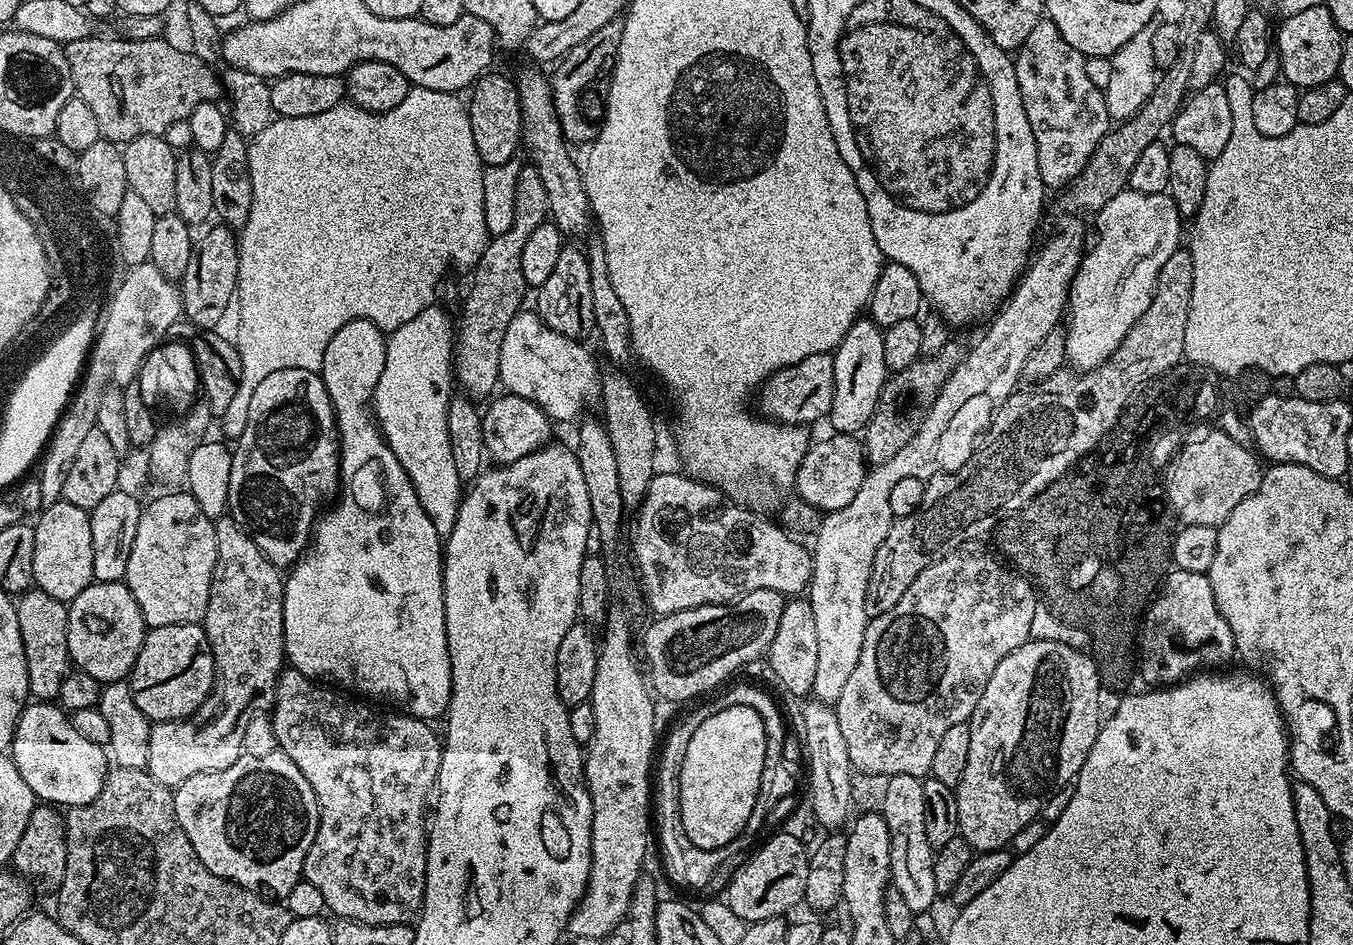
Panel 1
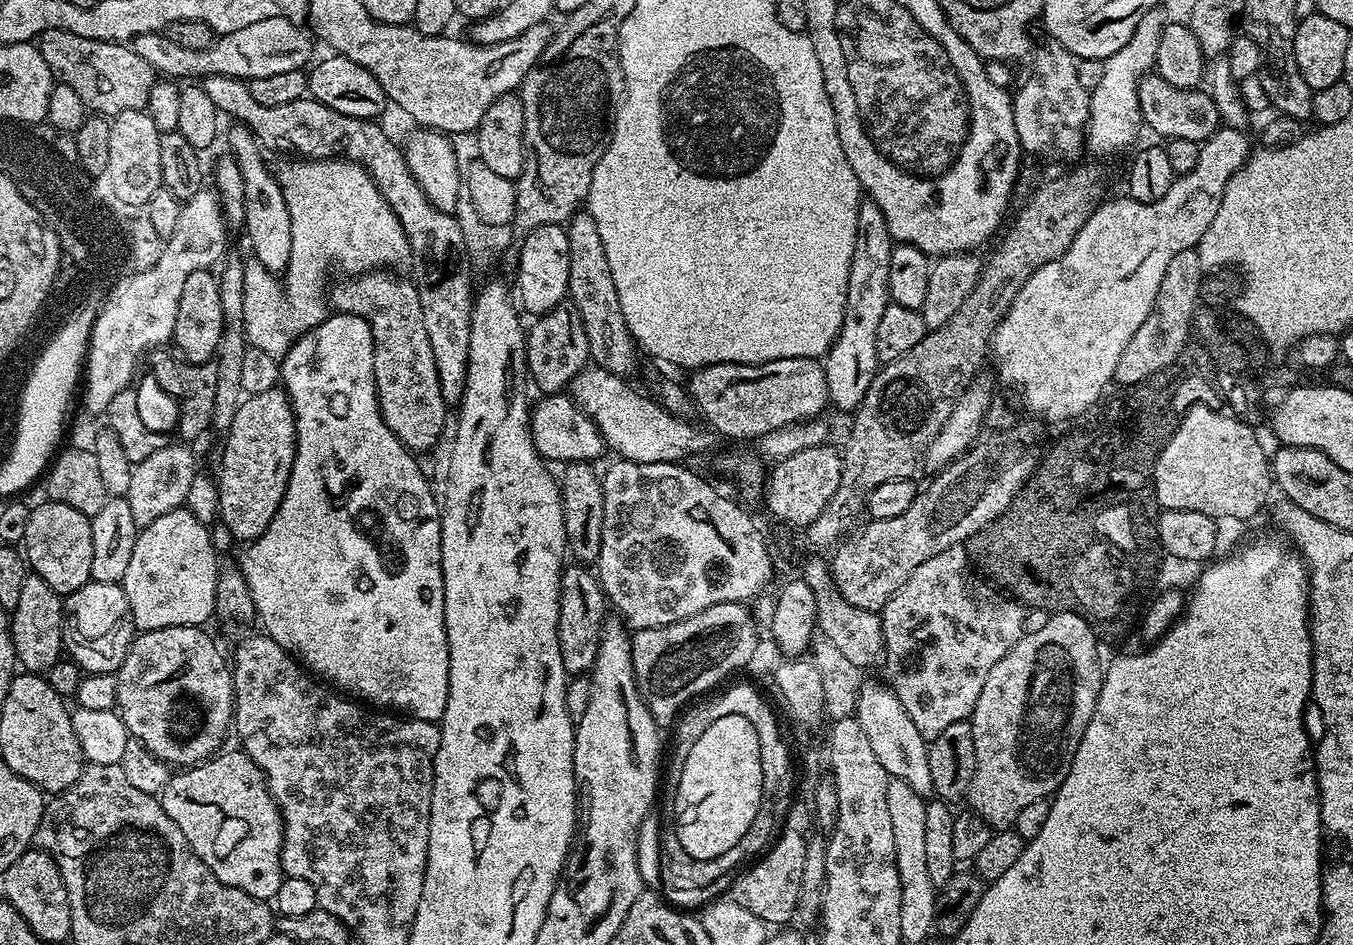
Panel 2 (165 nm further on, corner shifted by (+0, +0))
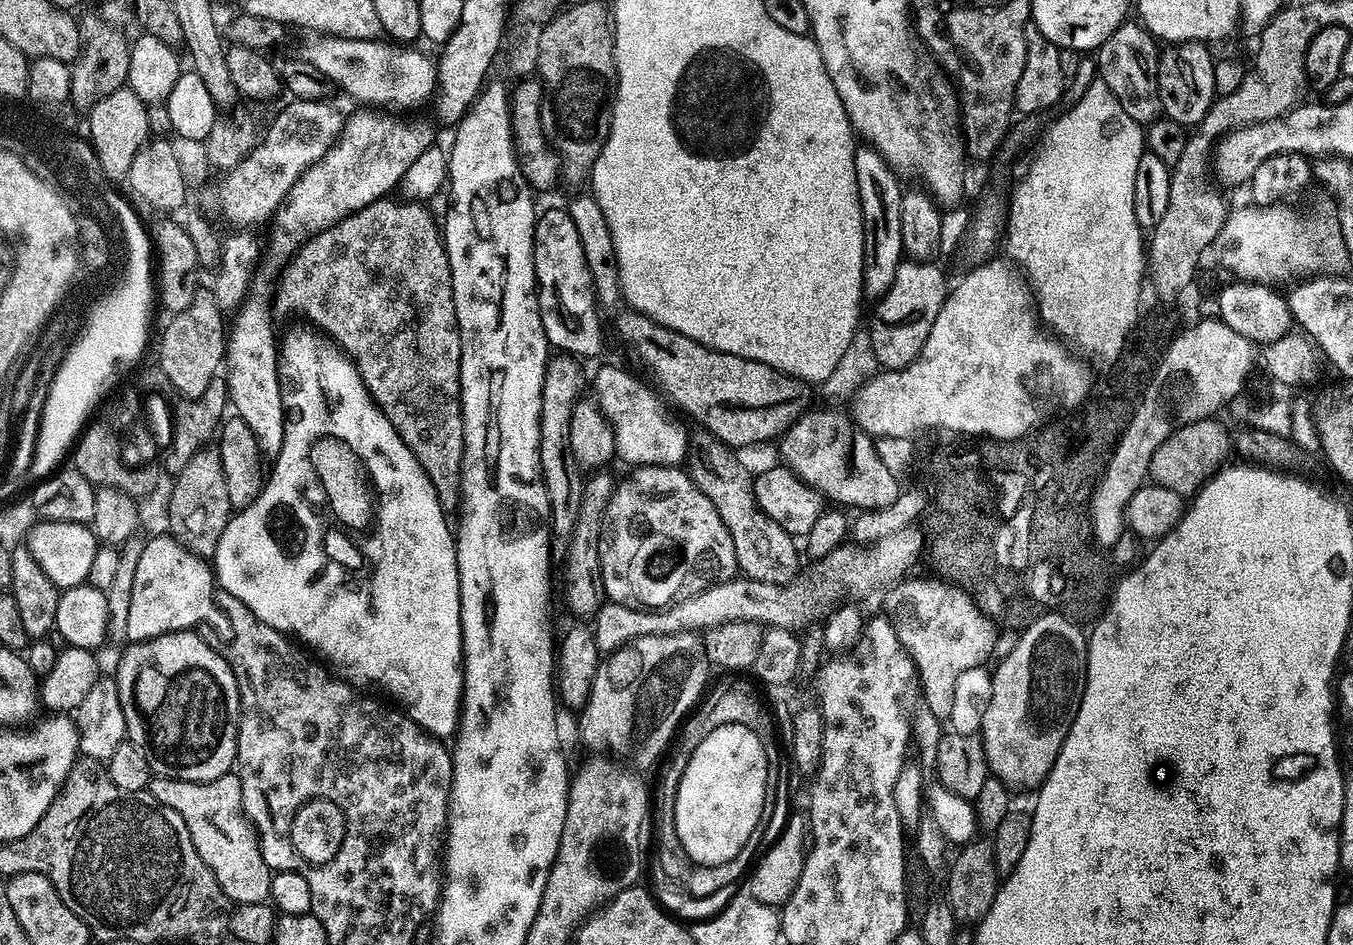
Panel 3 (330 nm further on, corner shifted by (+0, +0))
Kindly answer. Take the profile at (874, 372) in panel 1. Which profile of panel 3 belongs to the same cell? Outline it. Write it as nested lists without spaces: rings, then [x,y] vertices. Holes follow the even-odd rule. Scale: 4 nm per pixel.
[[[867,146],[857,147],[854,154],[854,174],[858,178],[858,198],[862,206],[862,234],[864,235],[864,249],[862,250],[863,295],[879,298],[886,295],[890,290],[890,286],[894,282],[894,274],[904,256],[902,210],[900,209],[901,181],[896,173],[889,168],[887,162],[876,151]]]

